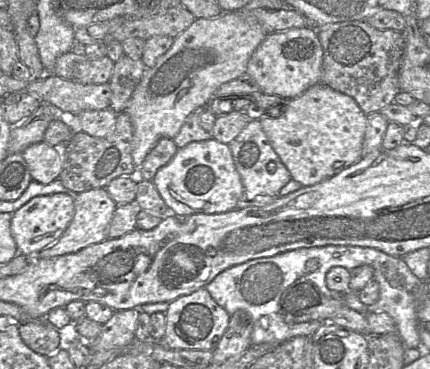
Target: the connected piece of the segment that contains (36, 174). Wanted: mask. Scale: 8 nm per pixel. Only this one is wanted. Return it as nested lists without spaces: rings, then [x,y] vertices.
[[[45,141],[28,146],[22,153],[27,162],[32,180],[49,184],[59,179],[63,169],[61,148],[53,147]]]

